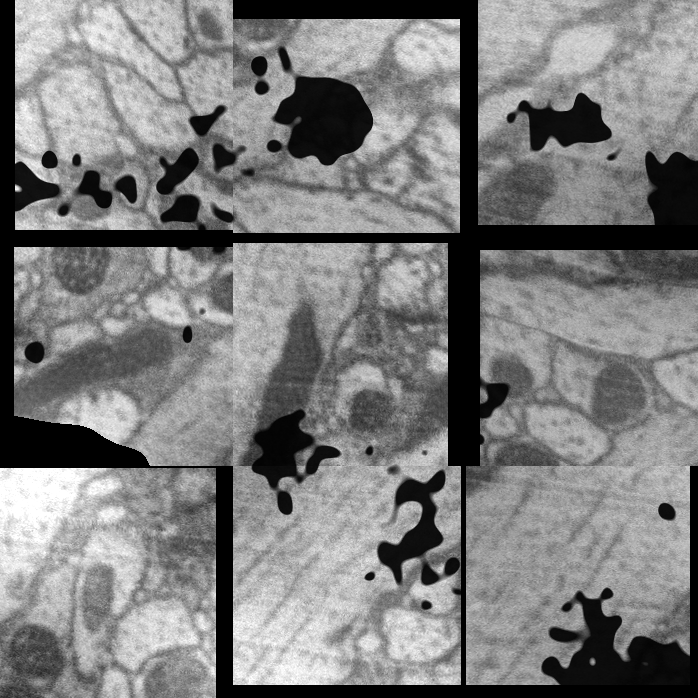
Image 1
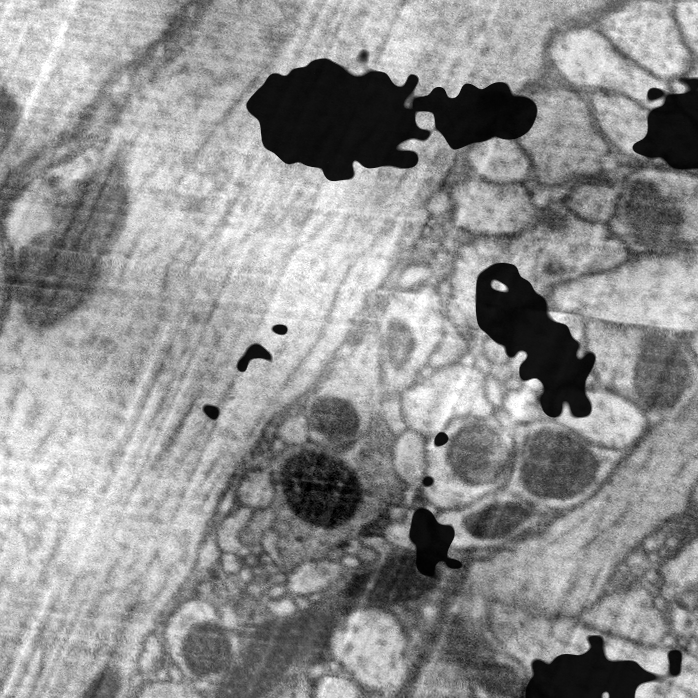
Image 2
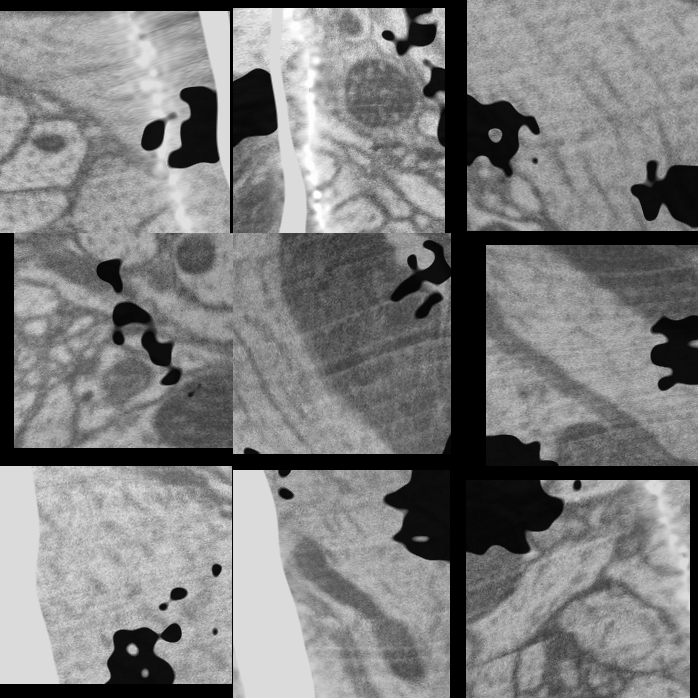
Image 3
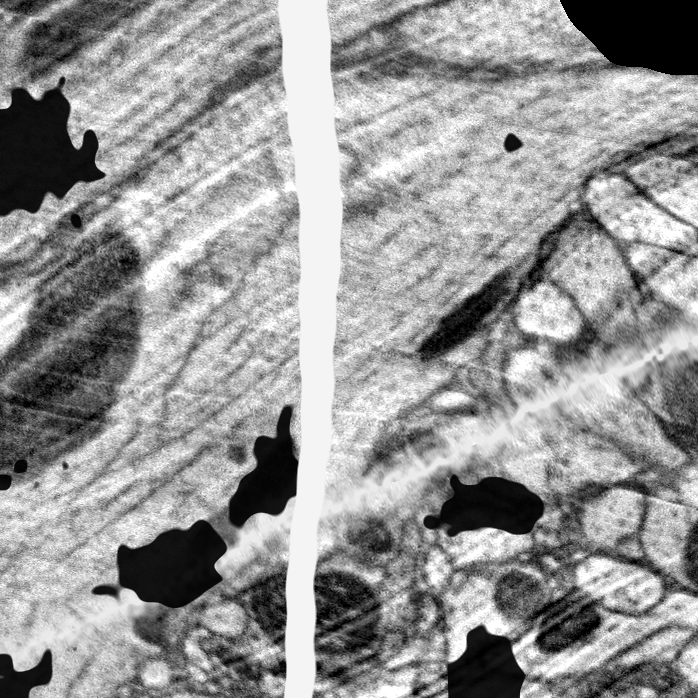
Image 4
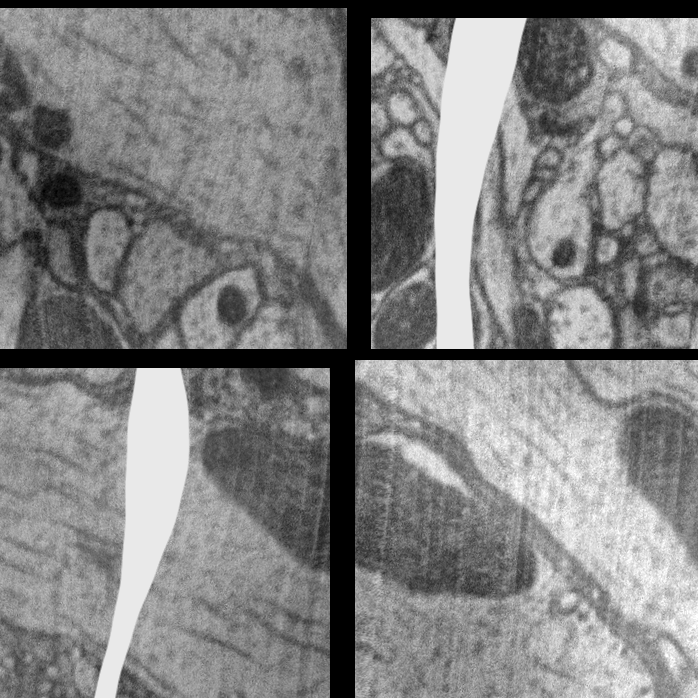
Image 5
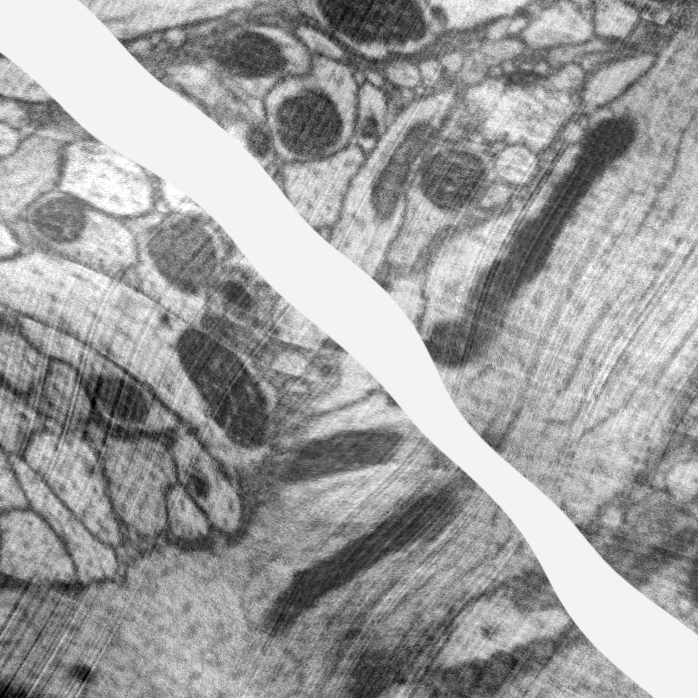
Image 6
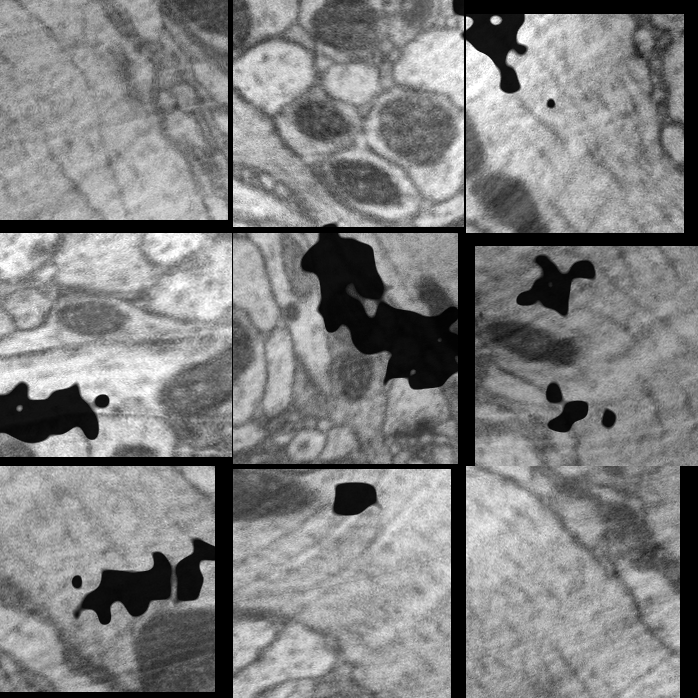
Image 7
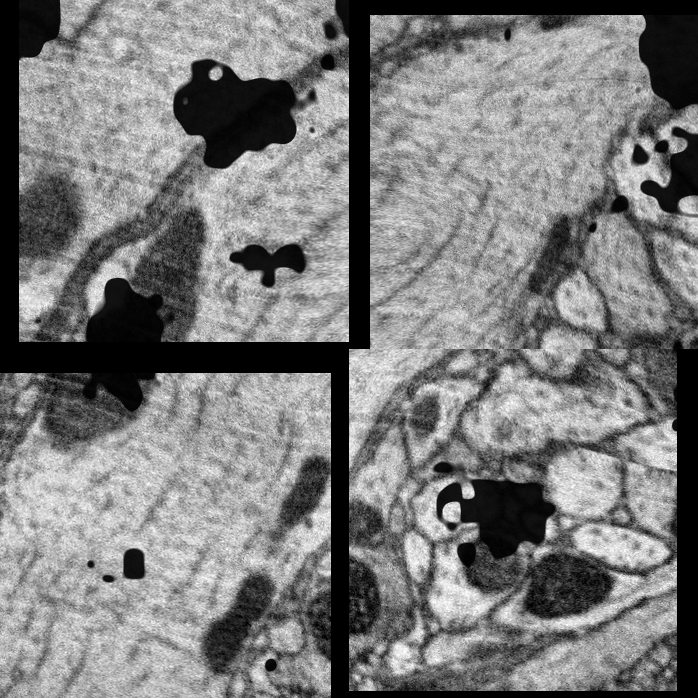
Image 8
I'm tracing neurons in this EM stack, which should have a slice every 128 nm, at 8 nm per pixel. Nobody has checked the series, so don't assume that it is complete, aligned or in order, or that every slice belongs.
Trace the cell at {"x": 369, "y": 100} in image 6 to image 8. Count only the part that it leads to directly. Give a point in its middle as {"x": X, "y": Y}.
{"x": 418, "y": 555}

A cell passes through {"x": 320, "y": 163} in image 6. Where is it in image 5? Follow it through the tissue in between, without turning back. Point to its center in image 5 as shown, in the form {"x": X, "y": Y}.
{"x": 621, "y": 183}

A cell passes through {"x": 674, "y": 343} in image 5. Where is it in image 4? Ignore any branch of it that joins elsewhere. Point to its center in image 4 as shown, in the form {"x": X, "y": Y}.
{"x": 615, "y": 515}

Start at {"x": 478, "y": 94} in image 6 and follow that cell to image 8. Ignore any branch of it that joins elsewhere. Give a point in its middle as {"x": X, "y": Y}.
{"x": 259, "y": 672}

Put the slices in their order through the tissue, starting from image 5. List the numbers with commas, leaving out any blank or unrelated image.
5, 3, 4, 8, 2, 1, 7, 6

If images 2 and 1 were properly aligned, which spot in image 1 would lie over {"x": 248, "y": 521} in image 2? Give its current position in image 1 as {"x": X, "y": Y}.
{"x": 405, "y": 271}

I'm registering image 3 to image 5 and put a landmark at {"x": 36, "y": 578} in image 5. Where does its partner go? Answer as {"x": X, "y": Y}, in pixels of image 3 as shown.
{"x": 581, "y": 163}

